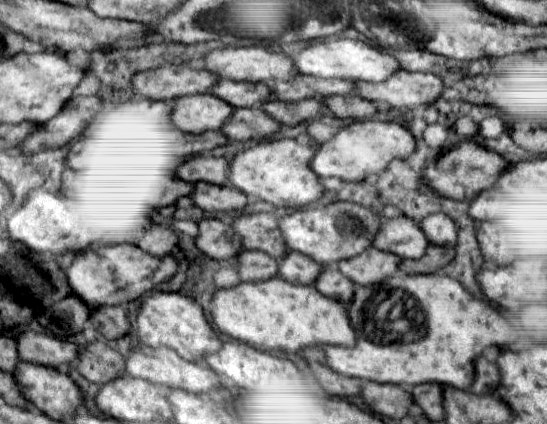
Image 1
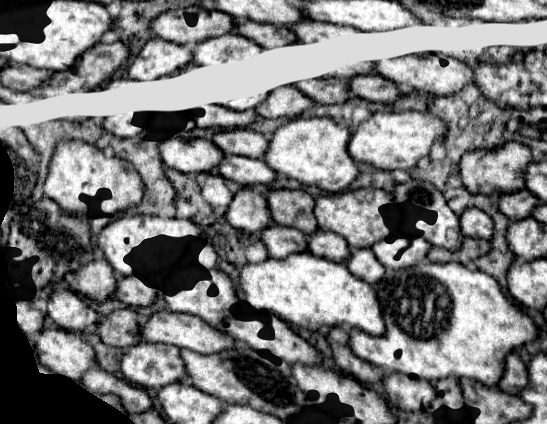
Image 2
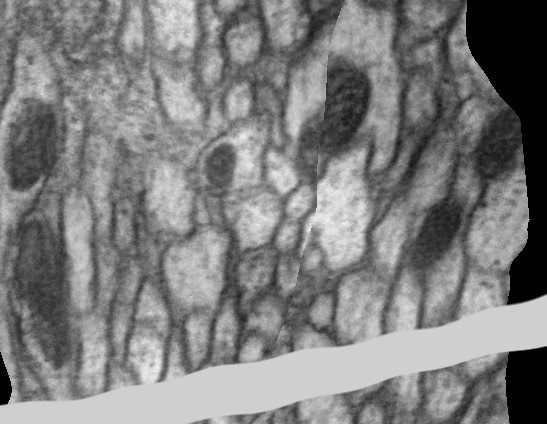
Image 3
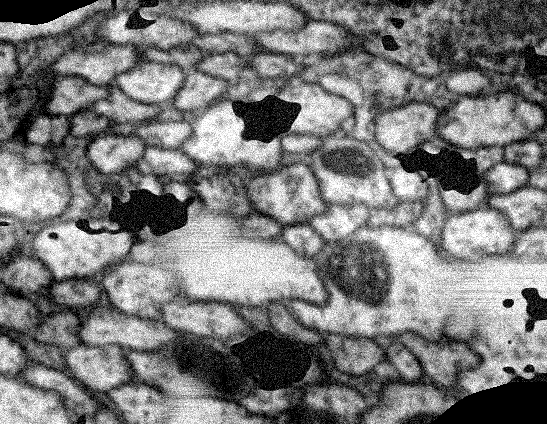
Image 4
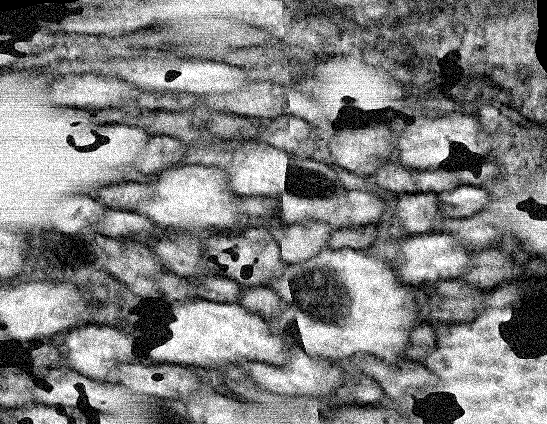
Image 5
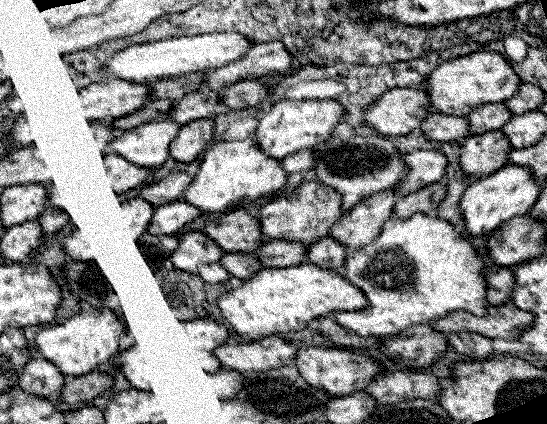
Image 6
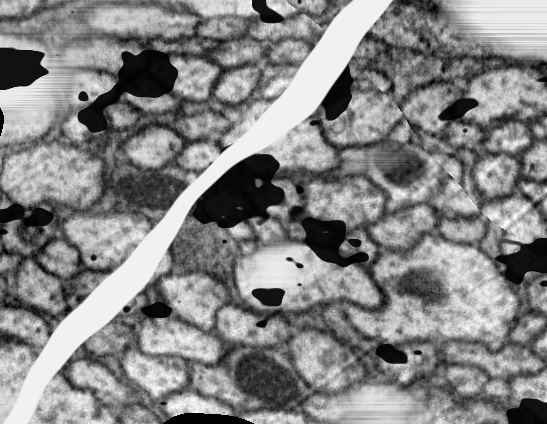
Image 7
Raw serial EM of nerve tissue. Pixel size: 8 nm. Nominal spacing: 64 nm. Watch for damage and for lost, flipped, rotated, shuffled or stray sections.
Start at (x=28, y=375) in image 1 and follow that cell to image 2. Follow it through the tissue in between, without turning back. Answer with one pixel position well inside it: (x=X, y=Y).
(x=61, y=351)

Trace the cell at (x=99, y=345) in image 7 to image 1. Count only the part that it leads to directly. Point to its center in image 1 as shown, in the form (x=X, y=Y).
(x=100, y=364)

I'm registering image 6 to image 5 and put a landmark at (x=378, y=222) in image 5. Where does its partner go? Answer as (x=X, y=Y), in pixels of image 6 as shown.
(x=450, y=174)

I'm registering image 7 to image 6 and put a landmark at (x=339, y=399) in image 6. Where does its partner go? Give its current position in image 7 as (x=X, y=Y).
(x=329, y=396)

